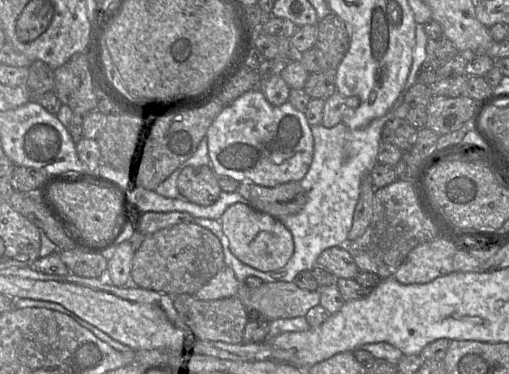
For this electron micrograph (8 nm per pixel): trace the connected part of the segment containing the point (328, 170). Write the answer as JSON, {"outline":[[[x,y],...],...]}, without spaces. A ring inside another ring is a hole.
{"outline":[[[397,106],[395,110],[389,110],[384,116],[373,120],[372,122],[370,122],[367,126],[361,128],[361,129],[349,129],[344,123],[340,122],[337,125],[331,127],[331,128],[326,128],[325,126],[323,126],[322,124],[320,125],[314,125],[311,126],[311,132],[313,135],[313,139],[314,139],[314,151],[313,151],[313,159],[311,162],[311,165],[306,173],[306,175],[303,177],[302,180],[300,180],[299,182],[301,183],[301,186],[305,189],[306,193],[307,193],[307,202],[305,204],[305,206],[303,207],[303,209],[298,212],[297,214],[294,215],[289,215],[284,217],[282,220],[280,220],[285,227],[291,232],[292,236],[293,236],[293,241],[294,241],[294,253],[292,255],[292,257],[290,258],[290,260],[288,261],[288,263],[281,269],[276,270],[276,271],[272,271],[272,272],[262,272],[259,271],[257,269],[254,269],[244,263],[242,263],[238,258],[235,257],[235,255],[231,252],[230,250],[230,246],[229,246],[229,241],[226,237],[226,235],[224,234],[223,230],[222,230],[222,225],[220,220],[213,220],[213,219],[206,219],[206,218],[197,218],[195,219],[196,223],[206,229],[208,229],[209,231],[211,231],[220,241],[222,247],[223,247],[223,252],[224,252],[224,258],[225,258],[225,264],[227,266],[229,266],[230,268],[232,268],[232,270],[235,273],[235,276],[238,280],[238,282],[244,282],[245,285],[245,280],[248,277],[254,276],[257,277],[259,279],[261,279],[264,283],[274,283],[274,282],[293,282],[294,278],[296,277],[296,275],[302,271],[311,271],[313,269],[314,266],[316,266],[316,261],[317,258],[319,257],[319,255],[326,249],[331,248],[331,247],[335,247],[335,246],[345,246],[345,244],[347,243],[347,236],[348,233],[352,227],[352,223],[353,223],[353,215],[354,215],[354,211],[360,196],[360,184],[361,184],[361,179],[363,177],[363,175],[367,175],[370,174],[372,169],[374,168],[374,166],[378,163],[377,162],[377,154],[378,154],[378,150],[379,150],[379,145],[381,143],[381,133],[383,130],[383,127],[385,126],[386,122],[389,121],[390,119],[395,118],[394,117],[394,112],[397,110],[397,108],[400,106]]]}

